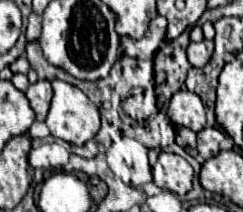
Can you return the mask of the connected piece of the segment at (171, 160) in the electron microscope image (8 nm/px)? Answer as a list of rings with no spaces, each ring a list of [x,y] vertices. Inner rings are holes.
[[[162,152],[152,168],[154,184],[174,194],[186,194],[192,188],[192,166],[178,154]]]

